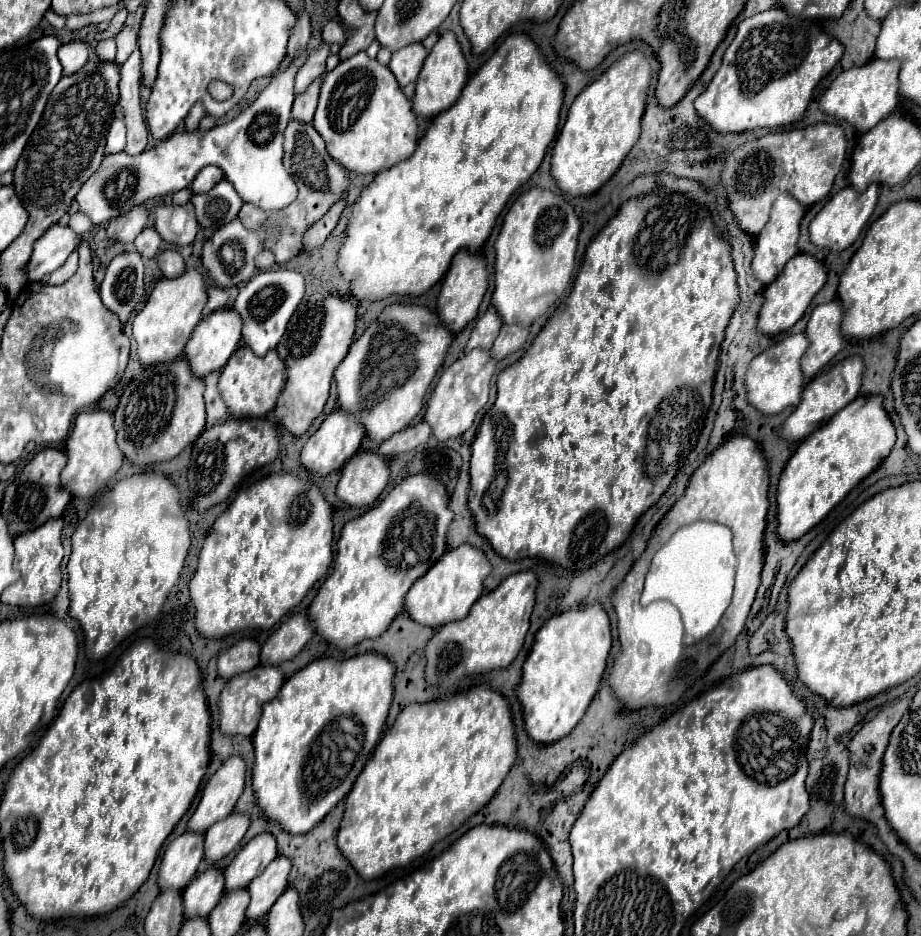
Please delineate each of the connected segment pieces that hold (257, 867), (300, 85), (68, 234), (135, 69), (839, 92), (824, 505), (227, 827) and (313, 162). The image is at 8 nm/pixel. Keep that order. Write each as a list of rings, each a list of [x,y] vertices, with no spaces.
[[[270,833],[256,835],[250,839],[232,859],[232,863],[224,869],[226,891],[246,889],[248,883],[262,871],[274,857],[278,855],[276,839]]]
[[[324,45],[324,47],[320,47],[318,51],[314,51],[314,53],[308,57],[308,61],[304,63],[304,67],[302,67],[302,69],[298,71],[298,75],[296,75],[294,93],[306,91],[306,87],[308,87],[314,79],[318,79],[318,77],[324,75],[324,71],[326,71],[326,57],[328,57],[328,55],[330,55],[330,47]]]
[[[52,225],[36,243],[34,243],[34,251],[32,257],[28,261],[28,279],[30,281],[40,281],[44,275],[56,271],[60,265],[64,265],[64,261],[68,259],[68,255],[76,249],[76,233],[68,227],[68,225]]]
[[[134,51],[120,67],[120,107],[128,127],[126,153],[140,153],[148,145],[146,117],[140,107],[140,51]]]
[[[872,59],[862,67],[848,69],[844,73],[840,73],[834,79],[834,83],[826,89],[826,93],[818,101],[818,107],[820,107],[820,111],[824,111],[836,119],[848,121],[860,133],[866,133],[866,131],[870,131],[870,127],[874,127],[874,123],[882,121],[886,115],[890,115],[896,109],[896,105],[900,101],[898,73],[900,73],[900,61],[896,61],[896,59],[892,59],[892,61]]]
[[[878,395],[856,397],[834,419],[808,435],[786,463],[778,483],[778,537],[794,541],[806,535],[886,459],[894,441],[894,425]]]
[[[232,813],[226,819],[218,821],[204,835],[204,859],[214,863],[226,855],[230,855],[242,841],[246,827],[250,825],[250,817],[242,813]]]
[[[290,121],[288,129],[284,133],[284,165],[288,167],[288,171],[294,175],[296,183],[298,183],[298,199],[288,205],[282,211],[262,211],[254,205],[242,205],[240,209],[240,219],[246,227],[250,227],[254,231],[254,227],[262,227],[262,223],[274,219],[274,223],[282,223],[282,231],[278,233],[278,239],[274,243],[270,243],[270,249],[276,257],[276,263],[282,265],[290,259],[294,259],[296,255],[302,253],[302,235],[306,233],[306,229],[318,221],[342,195],[348,195],[352,183],[348,179],[346,169],[336,163],[334,159],[330,159],[324,141],[320,139],[318,131],[314,131],[312,123],[300,123],[300,121]]]

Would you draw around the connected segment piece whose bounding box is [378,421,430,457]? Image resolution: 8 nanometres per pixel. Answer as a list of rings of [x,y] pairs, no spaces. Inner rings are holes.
[[[422,421],[422,423],[414,425],[414,427],[402,429],[400,433],[396,433],[396,435],[392,435],[390,439],[382,441],[378,453],[380,453],[382,457],[392,457],[392,455],[396,455],[396,453],[406,453],[406,451],[412,451],[414,447],[426,443],[428,437],[430,437],[430,427]]]

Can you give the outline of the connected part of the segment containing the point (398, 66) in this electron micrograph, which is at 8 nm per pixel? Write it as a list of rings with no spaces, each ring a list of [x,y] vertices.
[[[410,43],[410,45],[398,49],[392,55],[392,61],[390,61],[388,67],[396,75],[396,81],[402,87],[408,85],[408,83],[412,83],[412,81],[416,81],[426,55],[428,55],[428,51],[424,49],[422,43]]]

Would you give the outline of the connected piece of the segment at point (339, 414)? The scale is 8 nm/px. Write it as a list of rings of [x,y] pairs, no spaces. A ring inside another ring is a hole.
[[[332,411],[320,425],[320,429],[306,441],[302,453],[300,453],[300,463],[314,475],[328,475],[332,471],[340,471],[344,463],[360,449],[360,443],[364,439],[364,427],[356,421],[354,415],[346,411]]]

